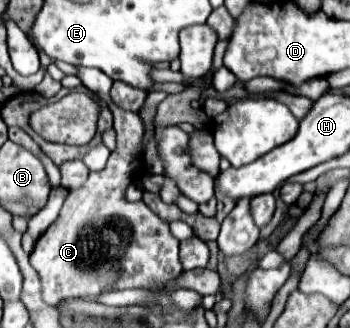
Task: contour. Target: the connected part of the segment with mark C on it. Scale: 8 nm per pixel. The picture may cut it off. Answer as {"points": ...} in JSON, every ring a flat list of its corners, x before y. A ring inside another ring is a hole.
{"points":[[78,67,78,77,112,109,118,145,102,171,92,171,82,187,70,189,58,219,36,241,36,247,30,253,30,263,38,271,42,281,42,301,48,305,58,305,68,297,96,297,102,291,110,291,116,287,122,289,120,279,126,279,126,289,152,289,164,285,166,281,178,277,184,271,178,255,178,239,170,233,168,223,160,219,150,207,146,207,144,201,126,199,126,189,130,183,134,183,136,171,140,173,144,163,142,117,138,113,118,107,112,101,110,89,114,81,100,69]]}

